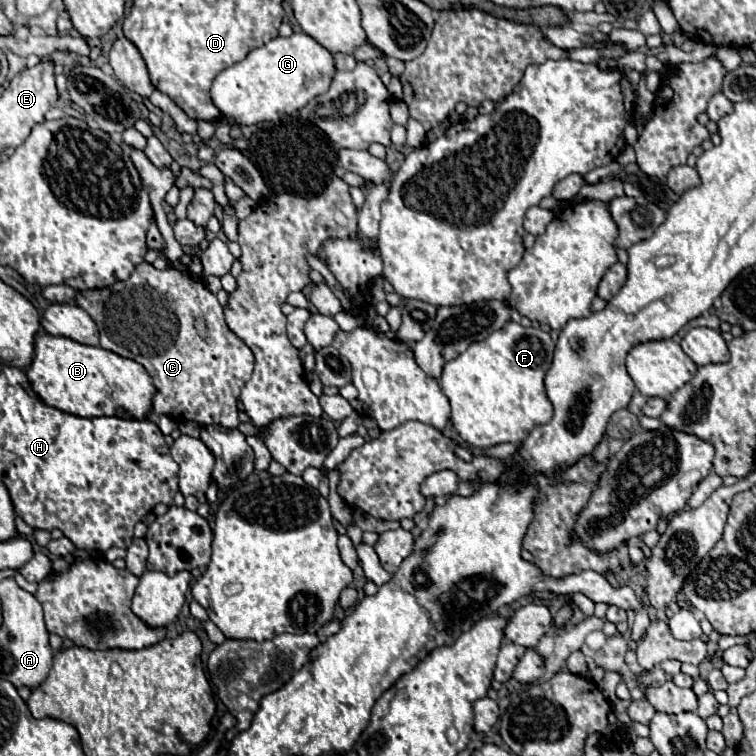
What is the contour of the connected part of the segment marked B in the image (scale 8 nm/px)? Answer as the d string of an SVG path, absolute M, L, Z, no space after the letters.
M39 331L35 335L35 353L25 371L33 391L51 407L79 417L133 417L145 419L155 395L153 379L143 365L125 359L113 351L77 343L69 337L55 337Z

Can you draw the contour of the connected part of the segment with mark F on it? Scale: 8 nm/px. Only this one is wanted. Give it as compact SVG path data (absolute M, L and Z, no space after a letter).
M507 321L505 327L491 333L487 339L469 345L465 353L449 361L443 369L439 385L441 385L441 391L451 401L451 423L455 431L469 445L479 449L489 449L499 443L521 443L533 427L549 423L553 415L553 407L545 395L543 379L551 367L553 349L555 349L555 343L549 337L549 333L535 327L523 327L515 321Z

